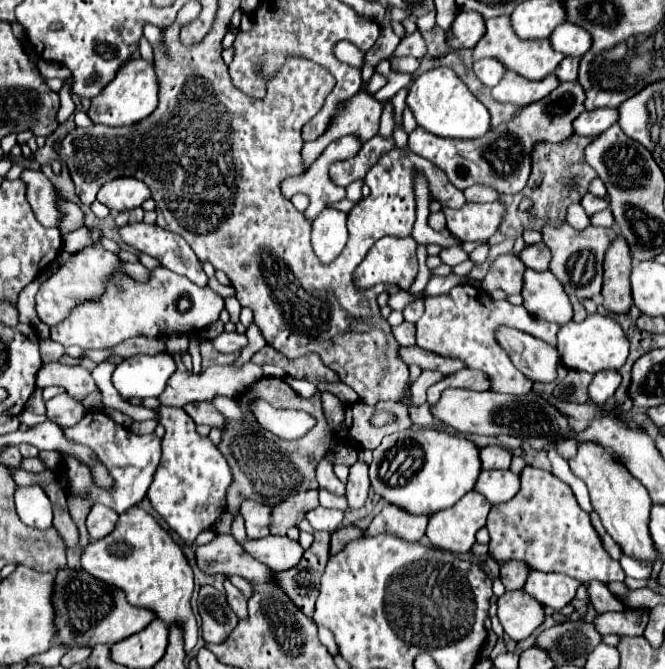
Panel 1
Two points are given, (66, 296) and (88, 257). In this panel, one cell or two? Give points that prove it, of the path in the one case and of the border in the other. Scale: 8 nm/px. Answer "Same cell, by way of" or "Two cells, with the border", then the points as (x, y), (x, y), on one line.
Same cell, by way of (80, 275)

